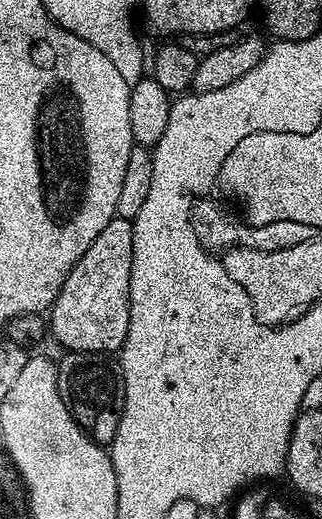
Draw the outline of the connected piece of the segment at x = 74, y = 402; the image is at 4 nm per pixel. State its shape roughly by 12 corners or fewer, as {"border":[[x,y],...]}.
{"border":[[94,351],[56,363],[77,425],[108,445],[124,408],[117,368]]}

